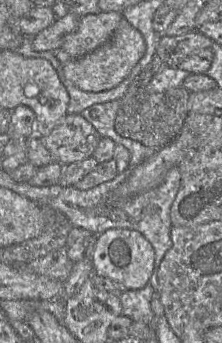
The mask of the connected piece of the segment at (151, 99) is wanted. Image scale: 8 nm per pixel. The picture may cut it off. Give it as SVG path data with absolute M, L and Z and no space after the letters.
M155 54L152 61L130 84L120 99L120 107L115 119L115 129L122 136L139 141L146 146L164 147L177 138L188 115L190 92L182 85L163 92L148 93L145 88L151 79L167 67Z

